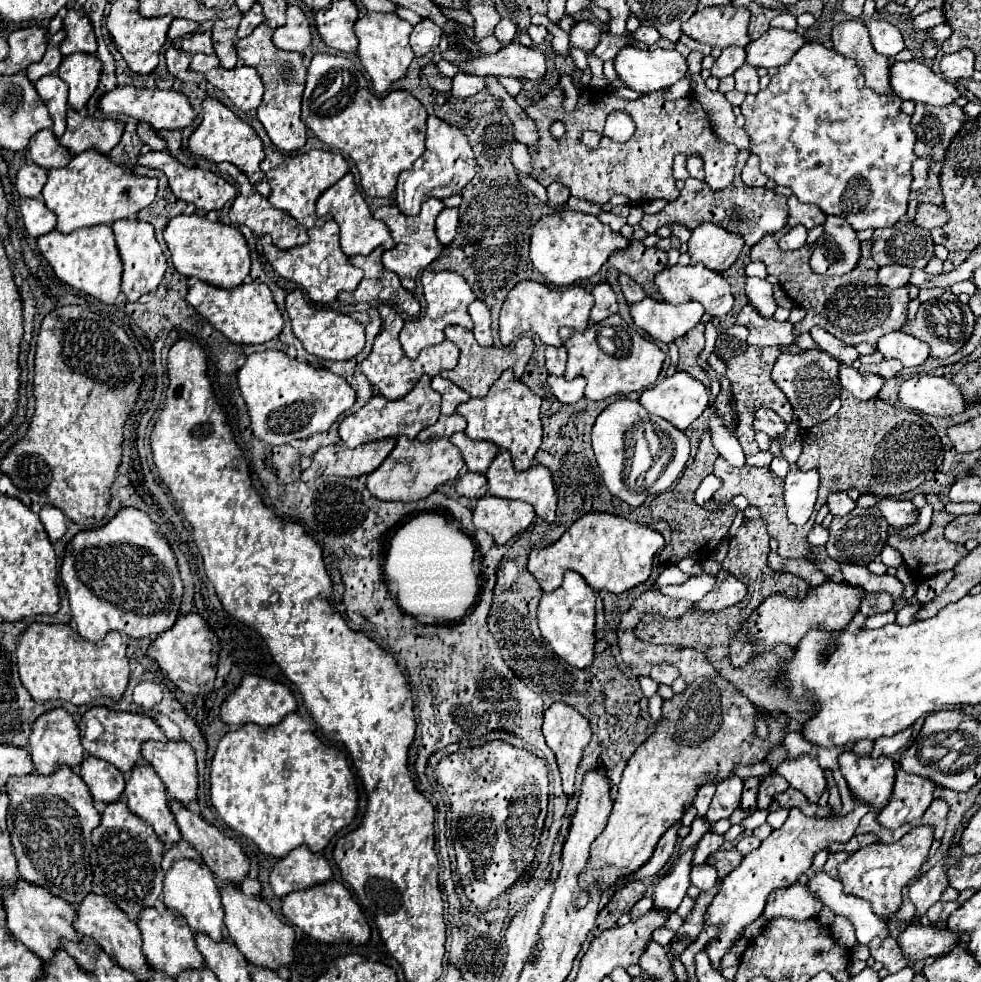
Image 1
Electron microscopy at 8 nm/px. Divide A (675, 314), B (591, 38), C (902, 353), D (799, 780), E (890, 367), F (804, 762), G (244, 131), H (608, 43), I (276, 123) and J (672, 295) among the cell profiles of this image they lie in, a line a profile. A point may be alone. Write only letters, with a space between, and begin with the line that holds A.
A
B
C
D F
E
G
H
I
J

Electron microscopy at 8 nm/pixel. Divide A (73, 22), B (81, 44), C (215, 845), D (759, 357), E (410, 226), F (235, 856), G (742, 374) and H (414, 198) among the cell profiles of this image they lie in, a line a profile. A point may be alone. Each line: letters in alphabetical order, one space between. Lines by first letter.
A B
C F
D G
E
H

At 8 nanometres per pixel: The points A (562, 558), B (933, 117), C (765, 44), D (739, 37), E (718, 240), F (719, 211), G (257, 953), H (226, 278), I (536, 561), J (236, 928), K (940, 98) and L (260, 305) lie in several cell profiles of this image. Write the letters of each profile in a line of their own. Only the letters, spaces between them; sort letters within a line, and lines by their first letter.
A I
B
C
D
E
F
G J
H
K
L

